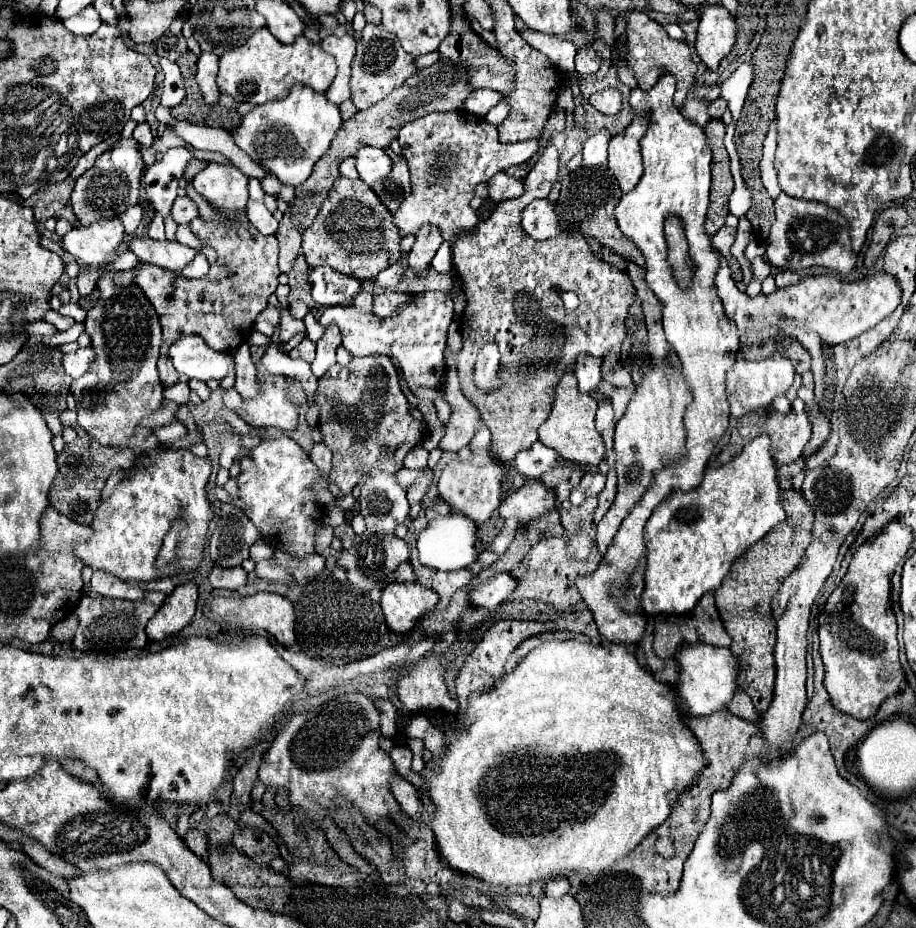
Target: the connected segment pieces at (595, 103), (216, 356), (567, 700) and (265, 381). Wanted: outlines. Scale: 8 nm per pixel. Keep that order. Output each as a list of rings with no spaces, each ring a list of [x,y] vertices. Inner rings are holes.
[[[615,88],[601,90],[589,98],[589,104],[603,114],[617,114],[621,110],[621,92]]]
[[[183,336],[169,348],[169,358],[179,374],[187,378],[223,380],[231,368],[235,368],[233,354],[217,352],[205,344],[199,336]]]
[[[551,640],[531,650],[491,690],[473,692],[469,696],[463,728],[449,740],[447,750],[433,764],[433,776],[429,778],[429,798],[435,804],[435,820],[429,822],[429,828],[435,832],[435,842],[445,862],[449,862],[451,868],[471,874],[483,882],[489,882],[493,886],[497,884],[499,886],[525,886],[537,880],[549,880],[555,876],[563,876],[567,878],[572,887],[580,889],[582,886],[593,884],[597,876],[623,872],[619,864],[627,854],[633,852],[633,848],[641,844],[643,838],[653,828],[665,822],[665,818],[671,812],[671,806],[675,804],[679,794],[691,786],[691,782],[695,780],[701,768],[703,768],[701,746],[695,740],[695,736],[689,732],[689,728],[683,726],[681,718],[677,716],[677,702],[675,702],[673,688],[657,682],[651,672],[647,672],[645,668],[637,664],[635,656],[629,654],[625,646],[613,646],[613,644],[593,646],[589,642],[579,642],[579,640],[565,640],[565,642]],[[593,796],[597,796],[593,802],[593,810],[585,810],[583,816],[577,814],[577,816],[571,816],[569,820],[569,812],[575,812],[577,808],[583,806],[585,800],[591,800]]]
[[[260,361],[254,363],[257,369],[259,392],[253,400],[245,400],[237,414],[253,428],[279,428],[293,432],[297,428],[297,408],[287,400],[285,376],[264,374],[259,370]]]

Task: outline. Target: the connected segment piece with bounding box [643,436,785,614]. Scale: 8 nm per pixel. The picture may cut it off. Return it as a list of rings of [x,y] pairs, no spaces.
[[[759,436],[749,442],[739,456],[731,462],[707,468],[699,488],[681,492],[673,490],[651,514],[645,540],[647,540],[647,572],[643,590],[643,608],[647,614],[685,614],[693,610],[705,592],[717,590],[727,576],[733,560],[741,556],[749,546],[761,540],[773,526],[785,520],[785,510],[779,502],[779,486],[775,474],[775,462],[769,456],[769,438]]]

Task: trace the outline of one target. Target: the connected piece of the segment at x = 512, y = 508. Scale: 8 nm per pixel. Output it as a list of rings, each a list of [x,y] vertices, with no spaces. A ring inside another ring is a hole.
[[[527,480],[519,490],[509,494],[501,506],[499,514],[501,518],[515,516],[521,524],[529,522],[531,518],[549,512],[557,506],[557,496],[551,488],[547,488],[541,480]]]

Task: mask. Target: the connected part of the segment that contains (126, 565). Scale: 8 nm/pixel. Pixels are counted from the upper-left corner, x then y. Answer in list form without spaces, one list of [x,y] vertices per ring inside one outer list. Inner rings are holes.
[[[153,448],[137,454],[133,470],[127,480],[115,486],[115,492],[107,498],[101,498],[99,508],[93,514],[93,536],[81,542],[75,548],[77,558],[85,562],[91,570],[101,570],[107,574],[117,576],[125,582],[151,582],[165,576],[175,576],[179,572],[195,570],[203,560],[203,546],[209,534],[209,522],[215,516],[215,510],[207,498],[207,480],[211,476],[211,462],[209,458],[197,458],[189,450],[175,450],[175,448]],[[181,520],[183,528],[179,534],[177,554],[175,560],[167,564],[167,568],[157,568],[157,554],[161,550],[165,534],[171,530],[173,522]]]

